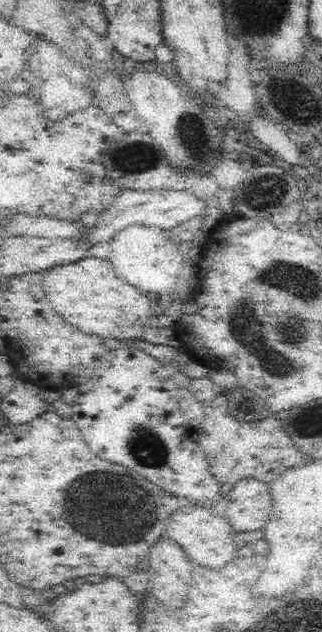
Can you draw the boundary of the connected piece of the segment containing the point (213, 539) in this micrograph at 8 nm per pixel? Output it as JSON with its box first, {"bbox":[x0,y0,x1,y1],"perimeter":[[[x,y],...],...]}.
{"bbox":[164,504,238,570],"perimeter":[[[188,504],[169,517],[164,536],[176,541],[185,550],[192,564],[216,570],[237,555],[238,543],[233,541],[234,533],[232,525],[221,510]]]}

